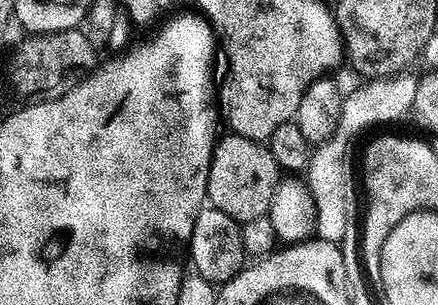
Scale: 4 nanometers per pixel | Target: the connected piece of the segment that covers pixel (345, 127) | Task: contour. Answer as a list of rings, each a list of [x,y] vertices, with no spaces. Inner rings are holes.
[[[368,79],[351,94],[345,96],[342,103],[342,115],[338,119],[338,127],[334,135],[324,145],[315,146],[311,150],[306,170],[306,184],[312,192],[316,204],[315,236],[325,241],[328,237],[340,237],[344,233],[344,221],[358,205],[358,185],[352,182],[352,177],[344,169],[332,169],[344,157],[352,137],[360,133],[360,129],[368,129],[371,125],[388,125],[391,121],[400,121],[404,116],[409,116],[416,98],[416,85],[396,85],[393,89],[383,89],[383,84]],[[357,197],[357,205],[356,205]],[[356,205],[356,206],[355,206]]]

